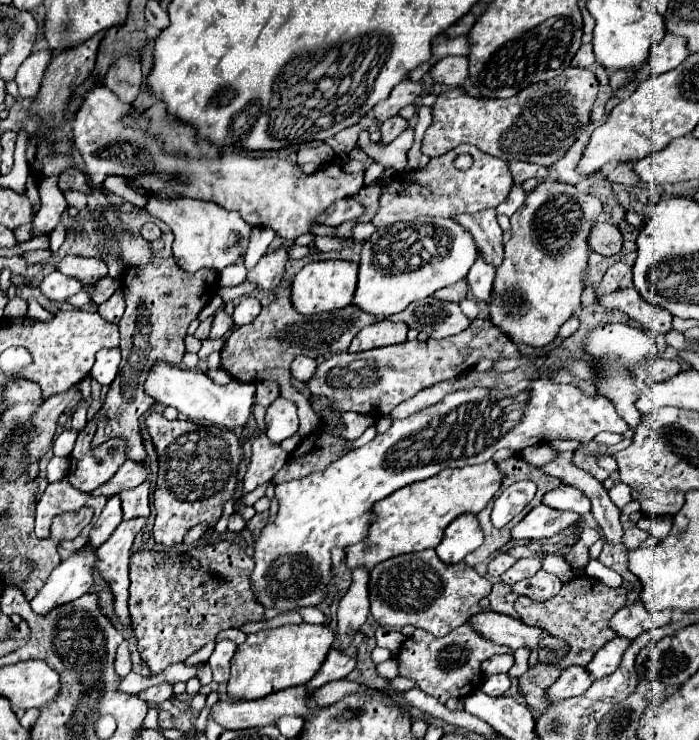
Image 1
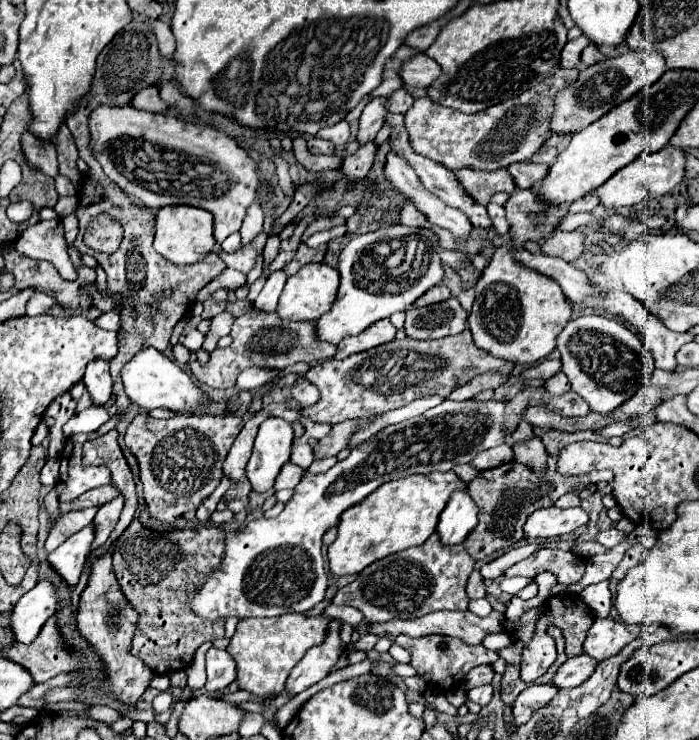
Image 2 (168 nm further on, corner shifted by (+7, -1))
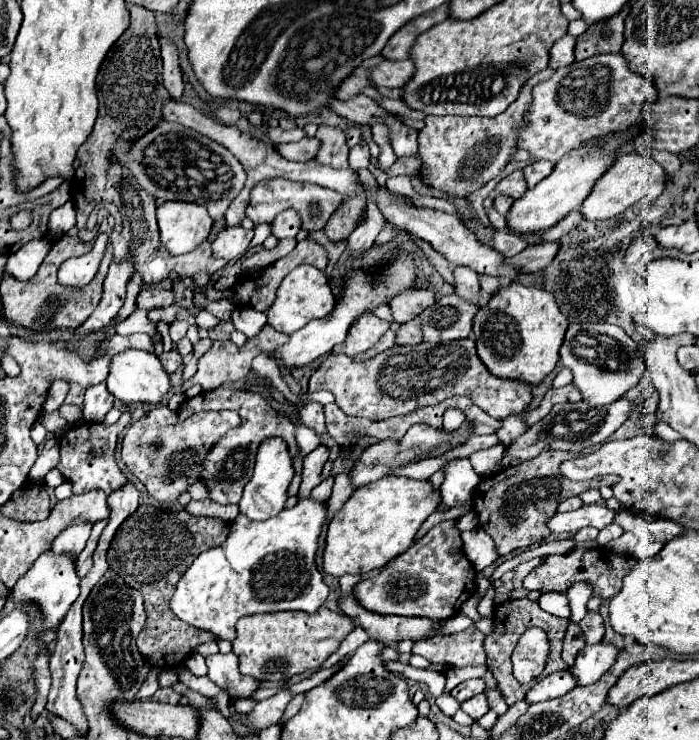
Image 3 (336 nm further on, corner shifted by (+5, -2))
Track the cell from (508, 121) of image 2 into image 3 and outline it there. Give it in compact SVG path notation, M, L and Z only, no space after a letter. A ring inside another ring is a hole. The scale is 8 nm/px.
M551 67L535 73L531 79L527 79L527 83L523 83L521 93L517 97L517 101L513 101L507 111L503 111L497 117L453 117L453 115L445 115L445 117L433 117L429 115L425 119L425 127L419 131L419 157L423 161L421 167L421 183L429 185L437 191L441 191L445 197L467 197L473 191L481 189L487 181L495 179L501 169L509 163L511 153L515 151L515 127L519 127L519 123L523 123L523 111L527 109L527 103L531 103L531 87L543 79L549 79L549 75L553 73Z

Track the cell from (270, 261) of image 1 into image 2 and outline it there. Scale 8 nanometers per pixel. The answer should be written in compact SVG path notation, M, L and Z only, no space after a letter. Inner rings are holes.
M263 232L263 234L259 234L259 236L255 238L253 244L249 244L249 246L241 246L235 254L221 252L219 256L227 262L229 268L235 268L235 270L239 270L239 272L243 272L243 274L249 274L249 272L255 268L255 264L257 264L257 256L261 254L265 242L267 242L267 234Z

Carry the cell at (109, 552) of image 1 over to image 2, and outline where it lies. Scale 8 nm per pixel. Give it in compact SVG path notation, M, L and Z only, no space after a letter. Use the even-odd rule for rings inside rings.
M117 540L109 546L109 550L101 556L89 558L89 580L87 586L81 592L79 600L79 612L77 612L77 624L81 634L95 646L97 654L107 664L107 682L105 688L119 694L119 698L125 702L125 712L131 710L131 704L143 694L143 690L149 686L151 678L155 676L153 670L141 658L135 658L131 654L131 638L137 624L137 612L125 602L125 596L121 594L121 588L117 584L117 578L111 568L111 556L117 546Z

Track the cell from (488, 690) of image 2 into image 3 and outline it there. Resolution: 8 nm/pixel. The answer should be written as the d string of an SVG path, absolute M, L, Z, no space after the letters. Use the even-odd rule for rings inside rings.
M481 693L481 695L475 695L475 697L471 697L469 701L463 701L461 703L461 709L469 715L469 717L473 717L475 721L479 719L479 717L483 717L487 711L489 711L489 707L487 707L487 697Z

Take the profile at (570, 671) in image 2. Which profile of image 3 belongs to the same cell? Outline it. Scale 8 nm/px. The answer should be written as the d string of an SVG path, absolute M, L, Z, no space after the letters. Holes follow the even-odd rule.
M557 671L557 673L547 675L539 683L535 683L527 691L525 701L527 703L539 703L539 701L547 701L547 699L557 699L557 697L563 697L573 687L575 687L575 679L571 679L571 673L569 671Z

